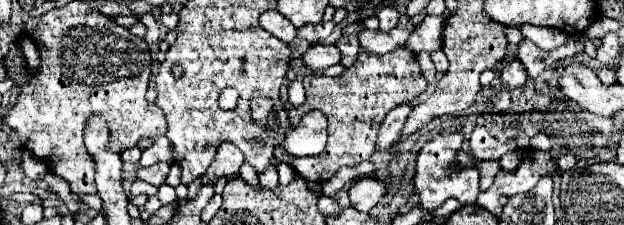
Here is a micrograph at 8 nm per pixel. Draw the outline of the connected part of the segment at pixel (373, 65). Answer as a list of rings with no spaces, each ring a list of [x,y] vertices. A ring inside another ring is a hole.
[[[398,47],[386,55],[360,49],[356,63],[348,67],[340,77],[310,75],[304,77],[302,83],[306,89],[306,101],[304,105],[288,111],[290,123],[296,125],[308,111],[322,111],[328,117],[328,144],[324,153],[316,157],[290,157],[280,145],[276,145],[274,155],[278,161],[288,163],[296,173],[300,173],[300,177],[314,183],[328,181],[344,165],[356,167],[360,161],[370,159],[374,153],[378,127],[386,113],[396,105],[406,103],[406,99],[416,99],[428,87],[416,55],[406,47]]]

